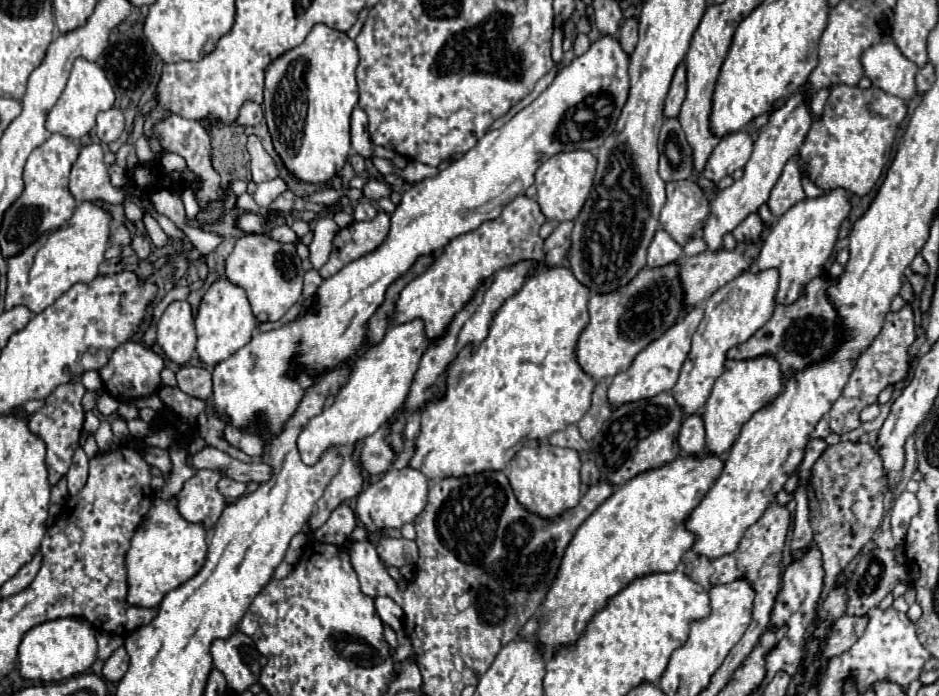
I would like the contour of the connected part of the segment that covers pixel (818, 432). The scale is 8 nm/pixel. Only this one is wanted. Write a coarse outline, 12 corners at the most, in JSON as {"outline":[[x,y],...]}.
{"outline":[[911,303],[887,313],[811,437],[857,429],[861,409],[907,379]]}

